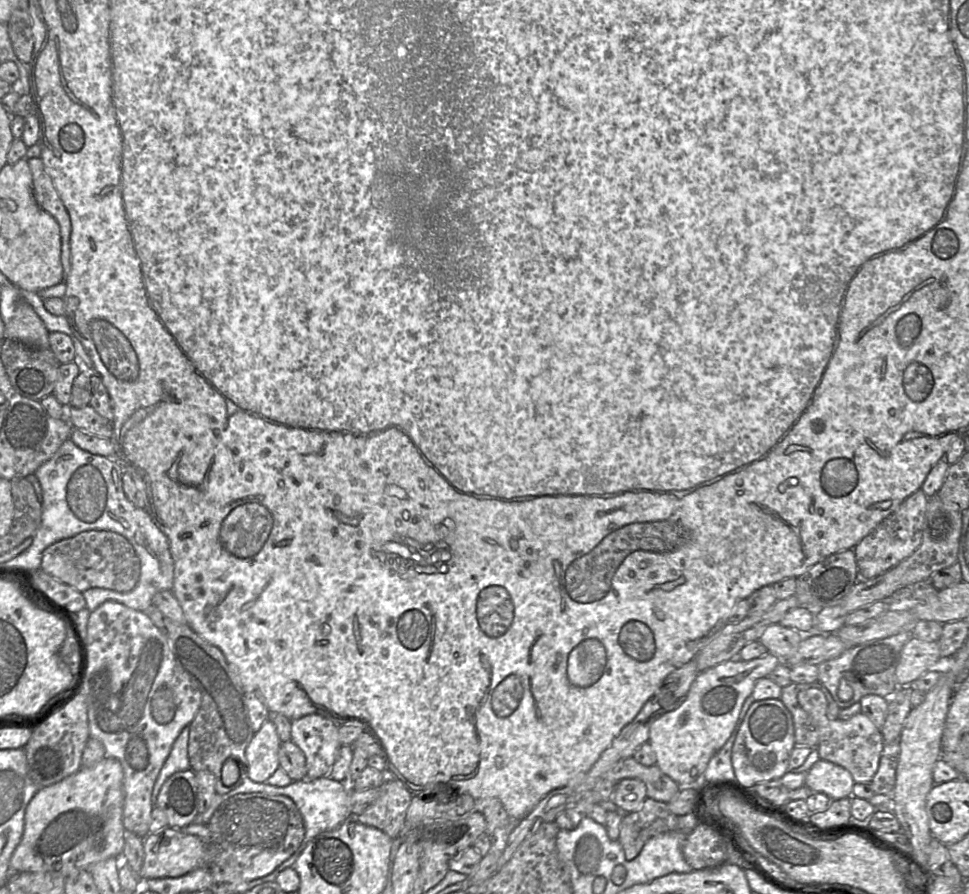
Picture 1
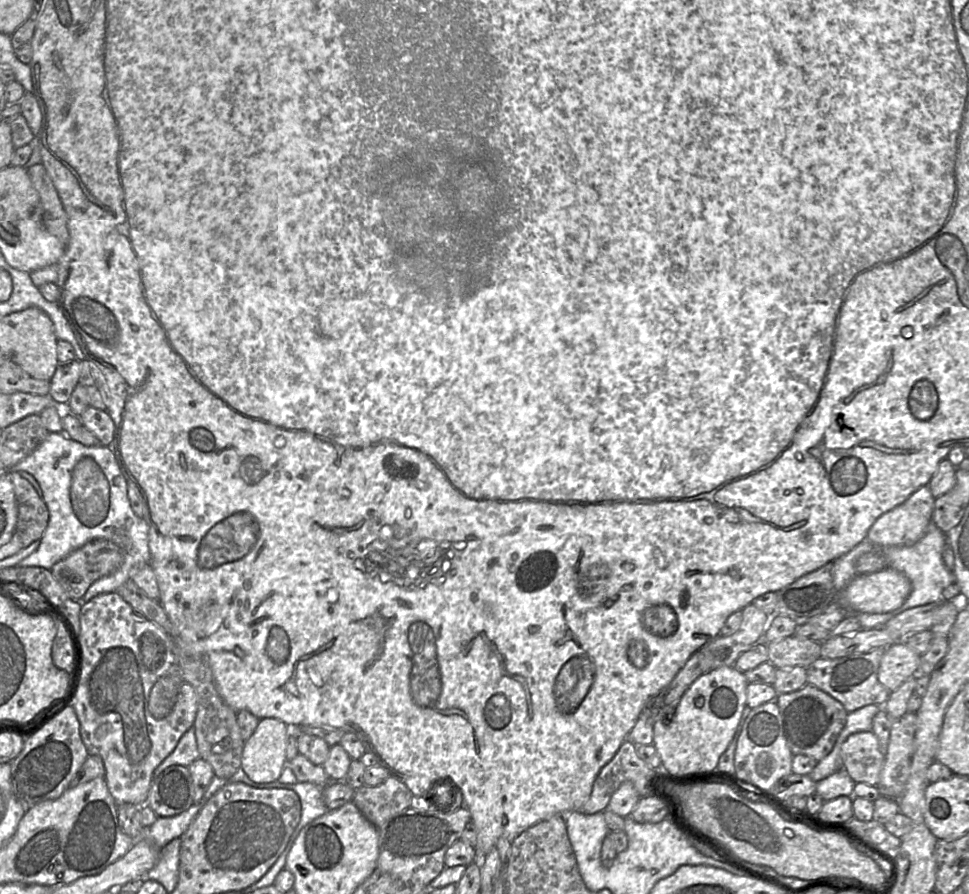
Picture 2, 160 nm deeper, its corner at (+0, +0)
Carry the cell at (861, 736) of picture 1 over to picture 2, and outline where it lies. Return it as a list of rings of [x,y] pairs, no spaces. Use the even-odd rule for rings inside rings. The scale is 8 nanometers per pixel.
[[[873,731],[851,734],[842,744],[841,758],[842,767],[855,783],[878,784],[885,755]]]

